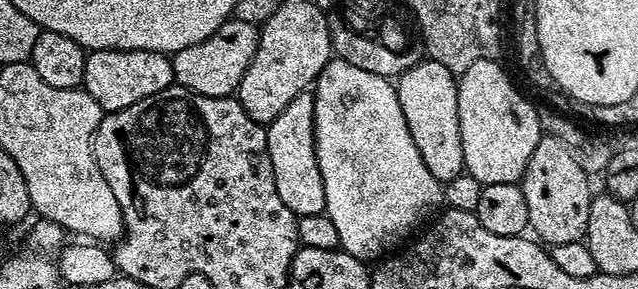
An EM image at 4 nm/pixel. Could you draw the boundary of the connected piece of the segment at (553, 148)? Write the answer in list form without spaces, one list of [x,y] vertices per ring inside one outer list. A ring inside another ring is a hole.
[[[541,134],[522,180],[528,225],[533,232],[536,230],[537,240],[548,245],[583,240],[594,194],[594,188],[588,183],[591,183],[589,175],[574,161],[574,153],[567,145],[558,141],[558,137]]]

